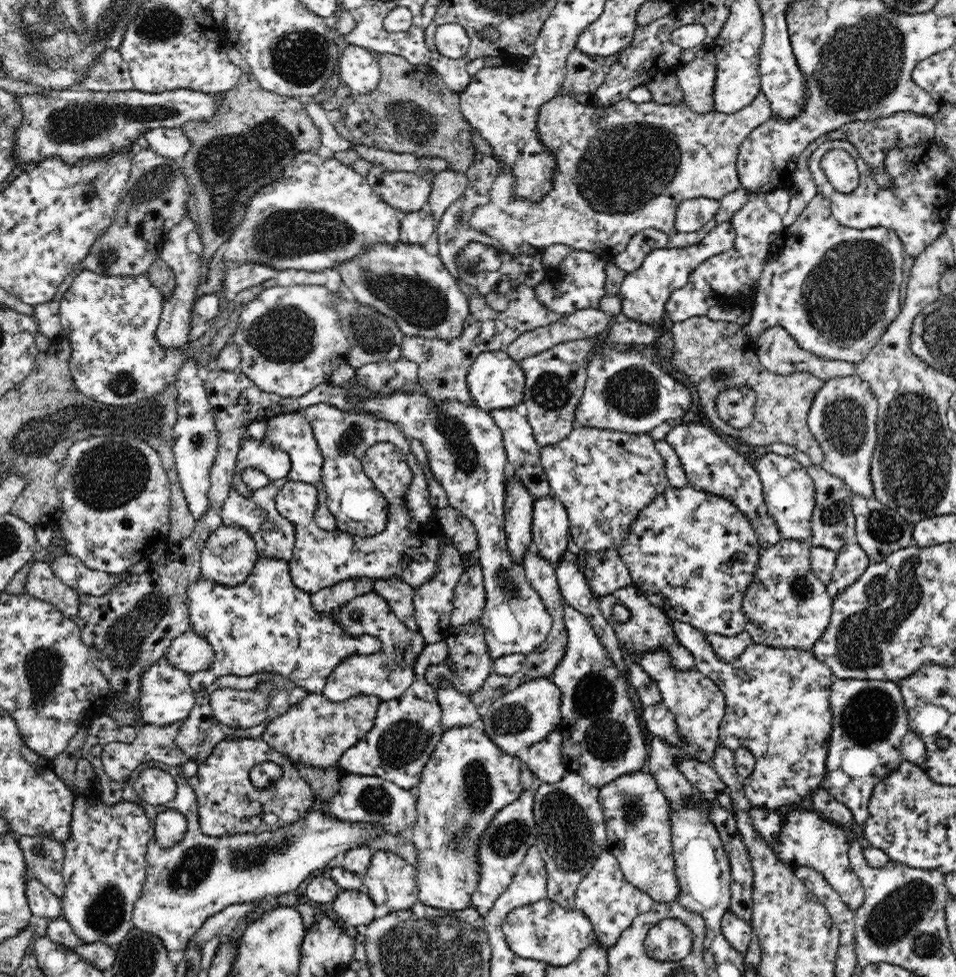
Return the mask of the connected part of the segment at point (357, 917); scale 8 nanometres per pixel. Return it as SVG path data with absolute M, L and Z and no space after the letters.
M364 890L342 891L332 901L334 917L341 918L346 924L365 929L375 920L374 901Z

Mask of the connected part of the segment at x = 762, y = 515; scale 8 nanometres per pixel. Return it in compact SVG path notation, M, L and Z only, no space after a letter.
M704 419L694 423L681 423L670 429L665 441L674 448L681 460L688 484L694 490L700 490L721 496L729 500L750 521L756 531L760 548L770 548L780 542L781 536L769 515L763 499L763 484L759 474L751 465L750 460L734 451L721 436L710 429L710 424Z

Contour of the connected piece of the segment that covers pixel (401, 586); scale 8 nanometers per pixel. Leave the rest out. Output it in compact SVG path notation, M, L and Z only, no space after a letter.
M391 577L388 579L374 579L373 590L386 600L398 619L410 630L418 630L414 616L414 588L410 588L410 585L402 583L396 577Z

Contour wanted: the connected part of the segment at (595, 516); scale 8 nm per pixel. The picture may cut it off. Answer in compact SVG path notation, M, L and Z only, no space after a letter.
M574 426L571 431L570 436L565 440L560 440L557 444L541 448L541 465L549 480L552 497L562 501L562 505L566 507L570 521L569 536L572 541L571 546L574 550L581 553L598 552L610 549L616 550L616 548L622 546L624 538L628 536L628 528L630 528L632 522L638 518L638 512L640 512L642 508L646 508L654 498L658 498L660 494L664 494L664 490L670 485L665 473L663 458L655 449L655 441L646 433L624 433L615 432L614 430L602 430L601 428L586 428L580 426Z

